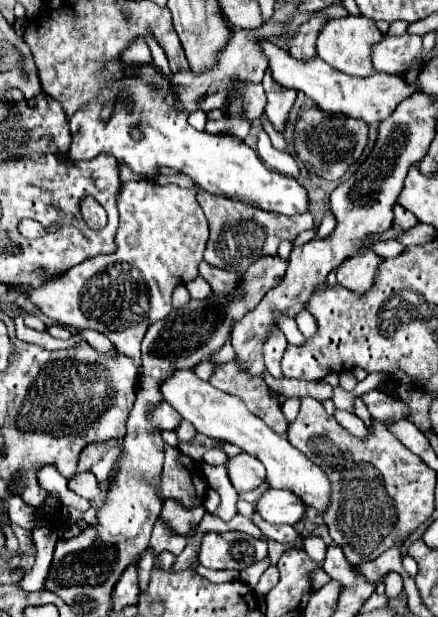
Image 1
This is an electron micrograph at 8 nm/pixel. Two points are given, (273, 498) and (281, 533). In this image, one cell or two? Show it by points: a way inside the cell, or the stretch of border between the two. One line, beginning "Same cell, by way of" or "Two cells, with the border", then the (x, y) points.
Two cells, with the border (255, 512), (257, 512), (257, 514), (268, 523), (288, 524), (296, 526)

